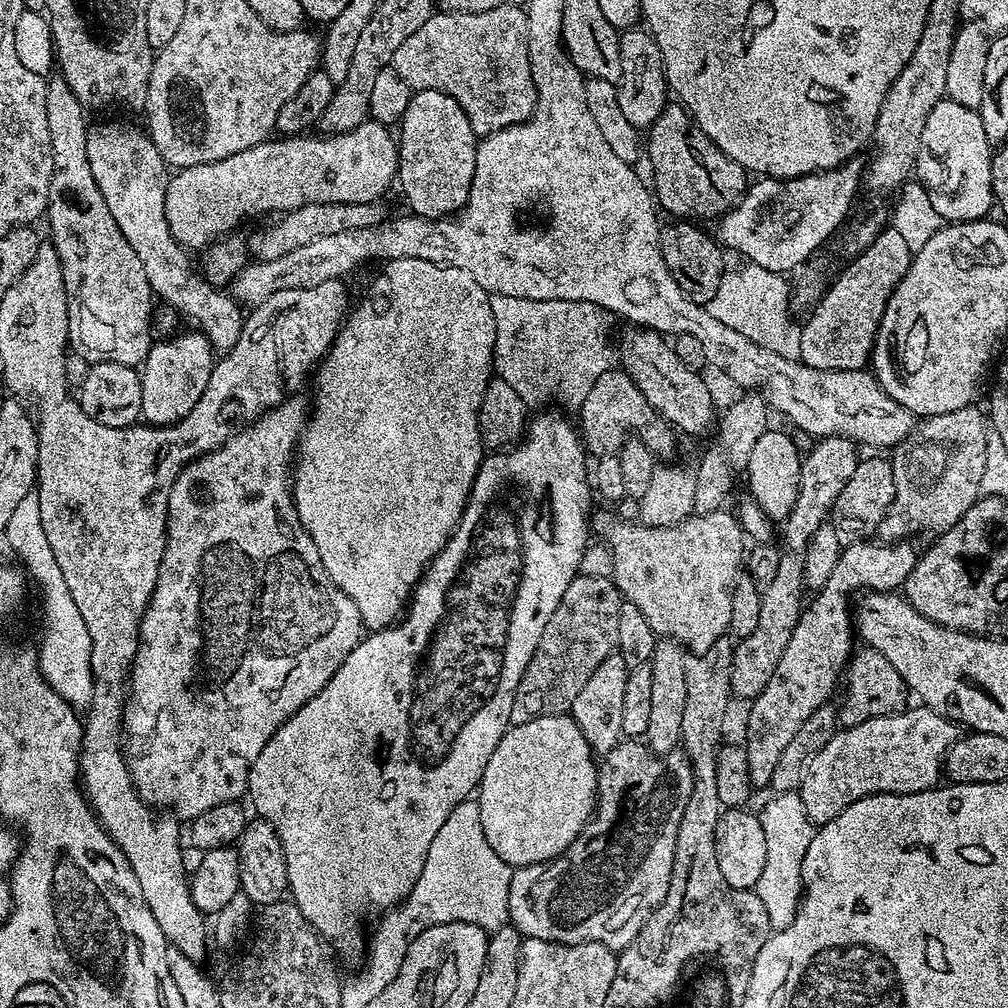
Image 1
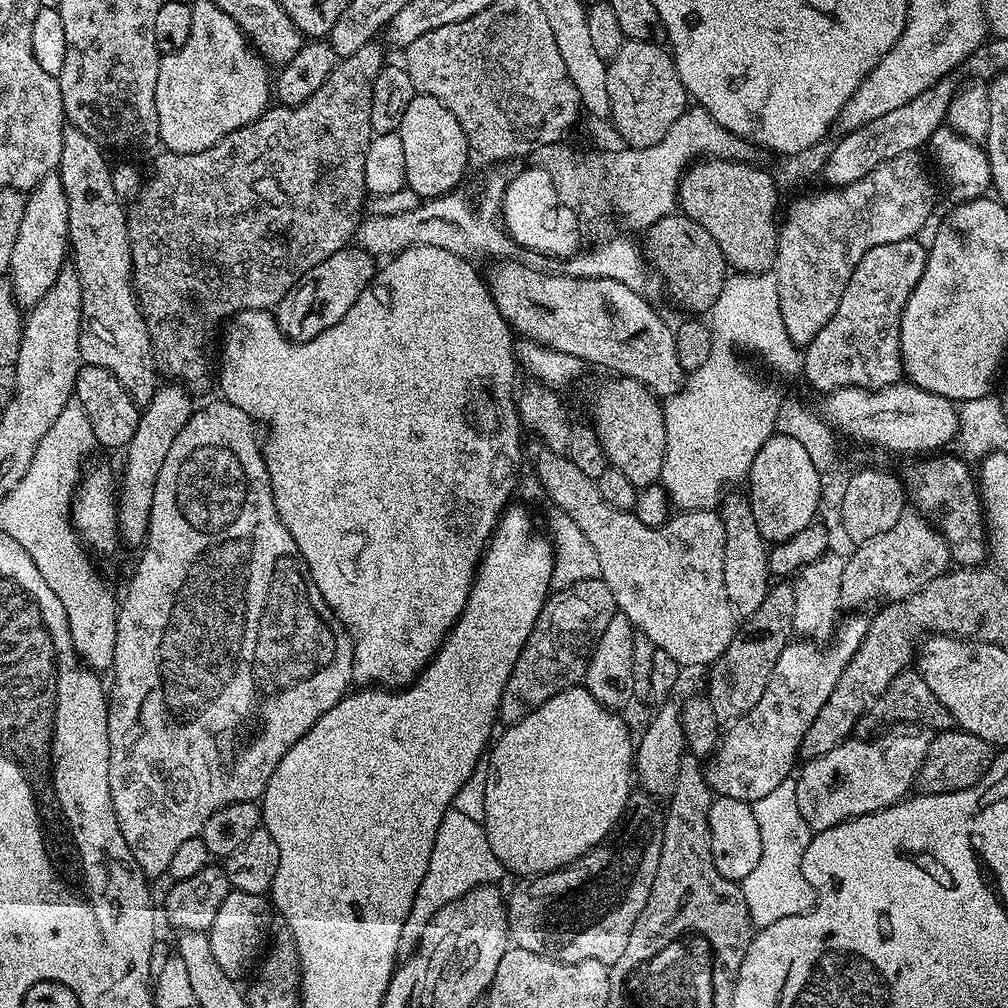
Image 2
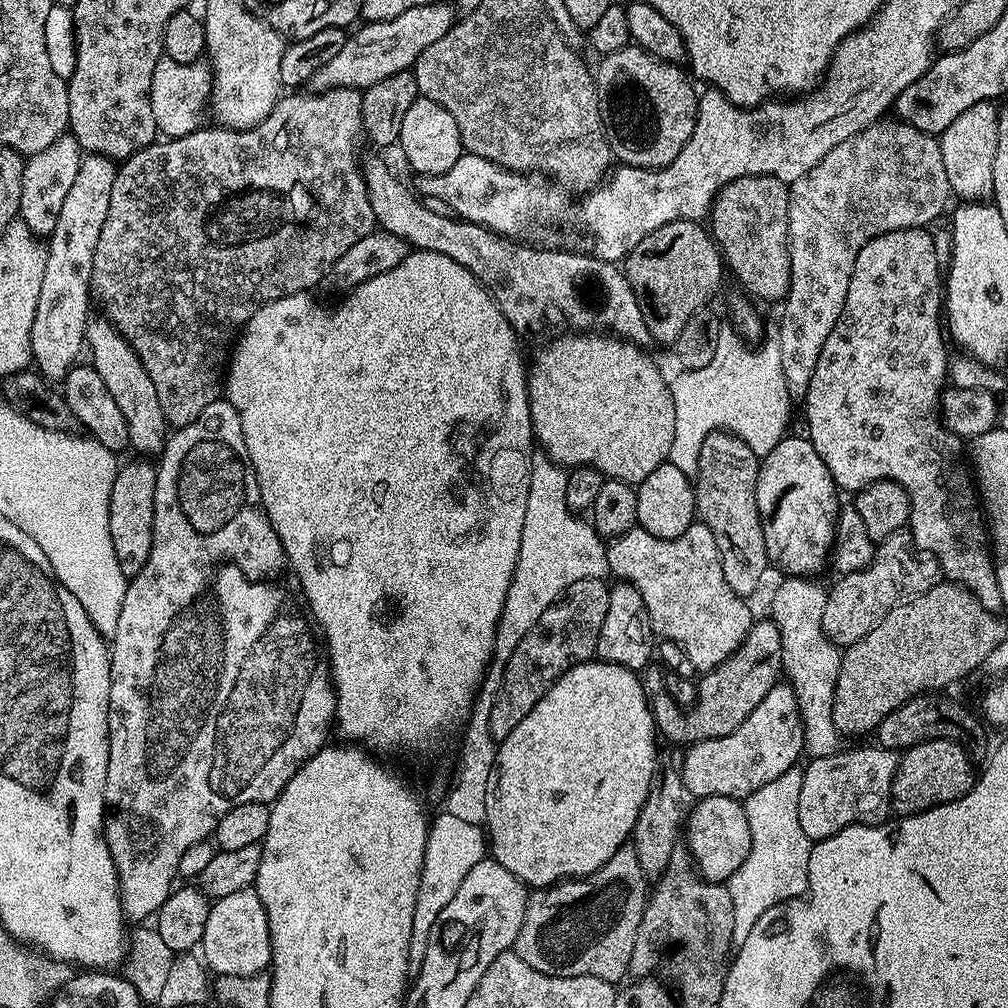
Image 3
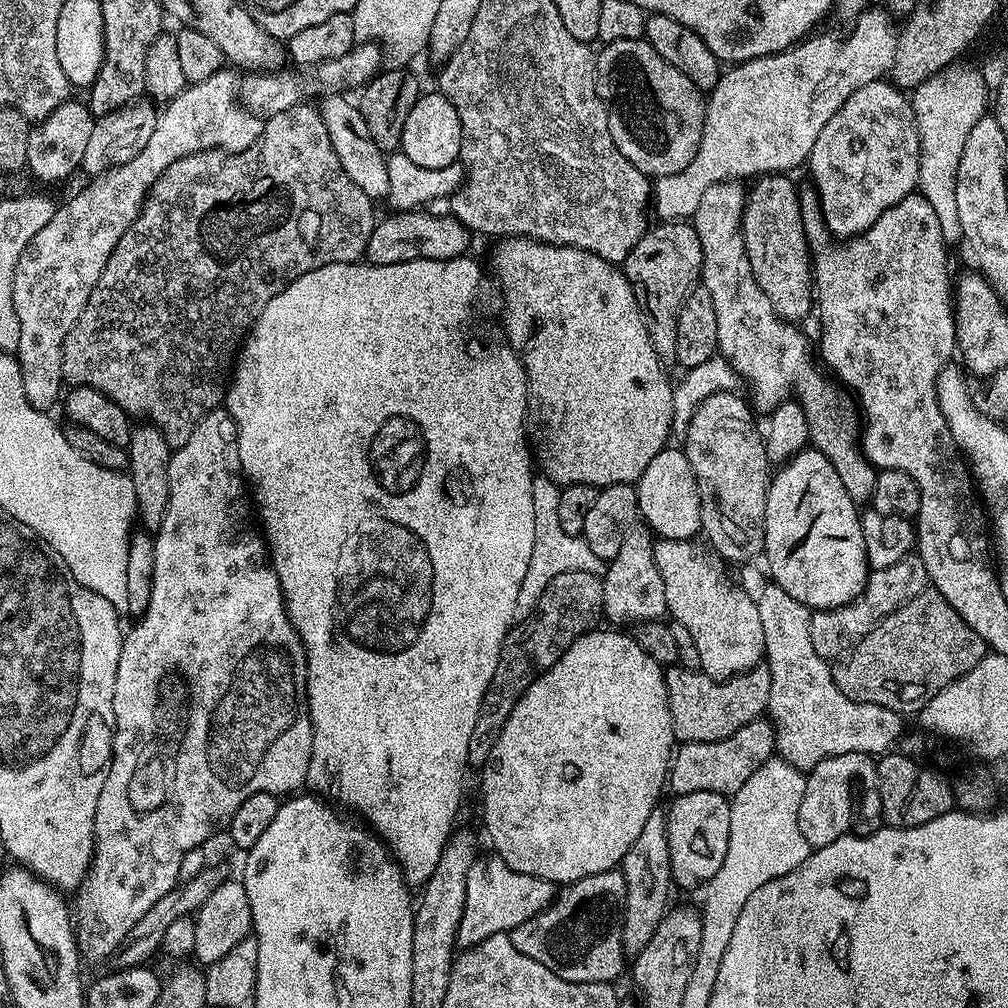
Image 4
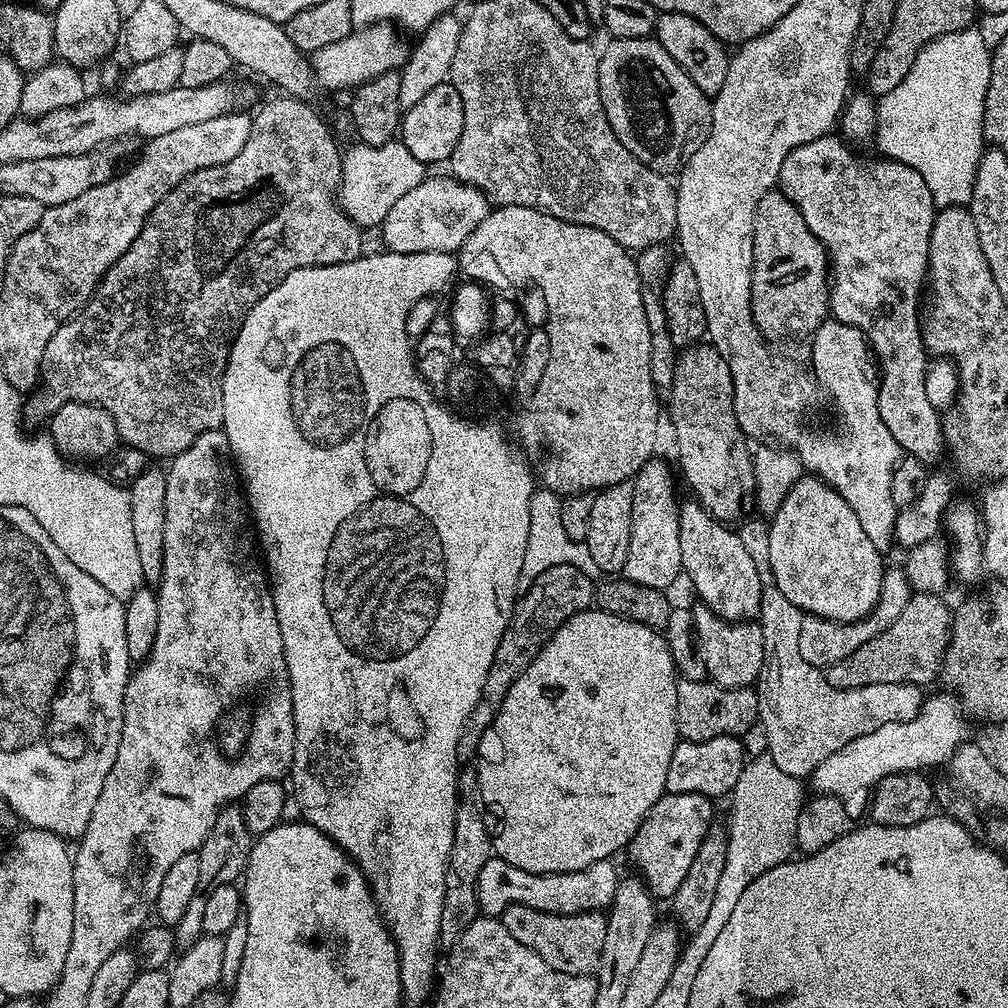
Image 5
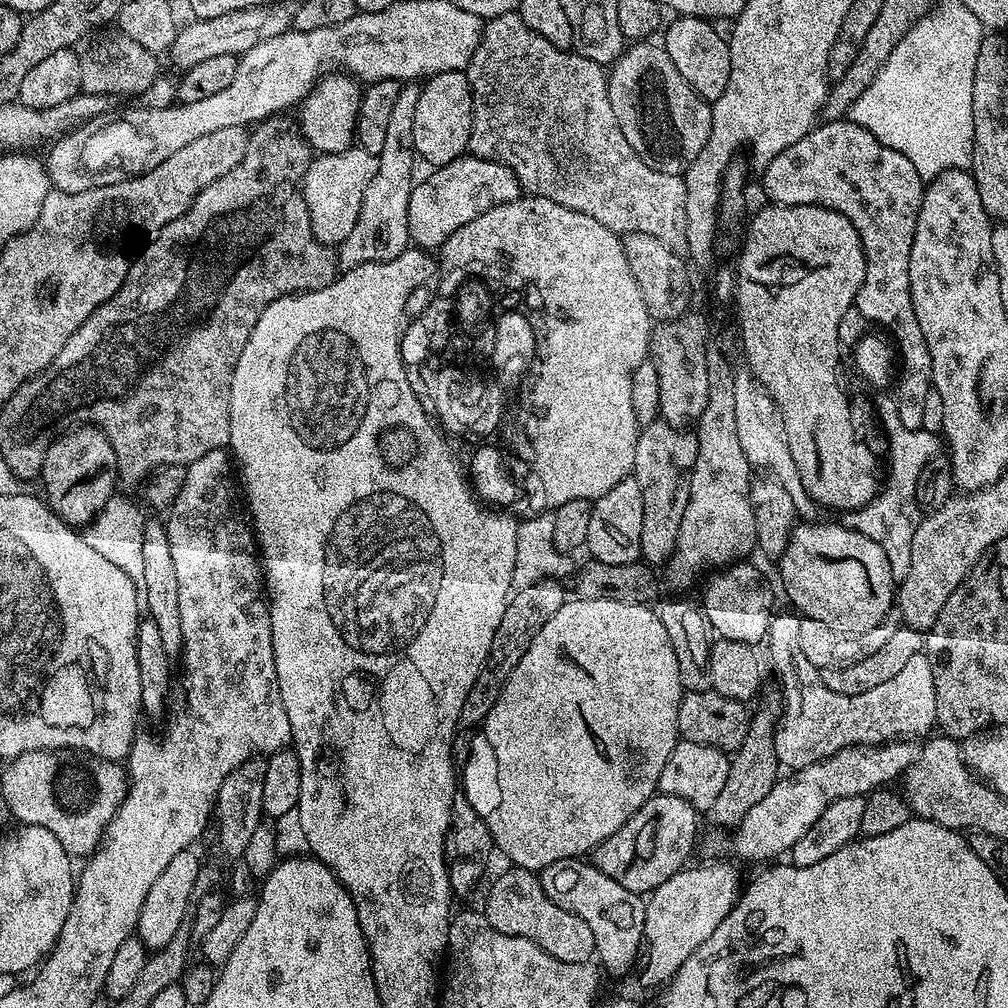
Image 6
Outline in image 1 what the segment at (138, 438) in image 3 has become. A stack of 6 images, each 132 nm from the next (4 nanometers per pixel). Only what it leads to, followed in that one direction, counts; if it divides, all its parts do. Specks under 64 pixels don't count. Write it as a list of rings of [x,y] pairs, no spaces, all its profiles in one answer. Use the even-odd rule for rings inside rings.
[[[59,74],[49,75],[46,80],[46,126],[50,126],[54,170],[50,178],[46,221],[52,231],[50,243],[58,254],[66,286],[68,342],[71,351],[88,361],[89,365],[118,362],[122,366],[139,369],[154,343],[150,331],[154,320],[154,293],[138,254],[134,254],[130,242],[122,238],[122,230],[118,230],[118,222],[114,222],[114,214],[110,214],[110,206],[106,206],[102,190],[98,190],[98,182],[94,182],[94,174],[90,174],[90,158],[86,158],[86,138],[90,124],[84,121],[84,116],[85,108],[78,102],[78,98],[74,98],[74,92],[64,77]]]

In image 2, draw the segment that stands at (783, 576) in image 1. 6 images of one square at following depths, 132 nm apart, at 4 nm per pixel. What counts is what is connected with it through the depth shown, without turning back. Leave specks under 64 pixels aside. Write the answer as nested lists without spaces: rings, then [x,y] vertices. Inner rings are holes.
[[[776,582],[771,585],[766,594],[766,602],[754,610],[737,627],[730,646],[711,665],[708,676],[706,695],[714,706],[714,714],[722,722],[735,722],[745,716],[758,698],[766,694],[766,682],[770,682],[770,674],[774,674],[774,662],[778,662],[782,650],[793,639],[794,633],[794,590],[788,582]]]

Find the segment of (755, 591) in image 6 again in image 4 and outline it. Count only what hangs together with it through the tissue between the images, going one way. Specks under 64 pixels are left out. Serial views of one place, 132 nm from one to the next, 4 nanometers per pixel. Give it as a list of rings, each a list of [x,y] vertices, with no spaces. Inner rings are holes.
[[[666,446],[659,451],[635,484],[641,519],[660,538],[690,540],[701,531],[701,498],[693,467],[683,449]]]

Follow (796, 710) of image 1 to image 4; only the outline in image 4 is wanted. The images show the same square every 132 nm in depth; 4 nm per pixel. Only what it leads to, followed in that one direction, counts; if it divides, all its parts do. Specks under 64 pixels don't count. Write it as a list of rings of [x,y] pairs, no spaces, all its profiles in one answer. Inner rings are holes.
[[[761,718],[742,726],[730,738],[722,738],[718,742],[698,742],[697,744],[681,743],[675,749],[667,783],[676,796],[694,794],[698,790],[706,790],[714,794],[731,797],[762,762],[773,759],[776,752],[776,729],[771,719]]]

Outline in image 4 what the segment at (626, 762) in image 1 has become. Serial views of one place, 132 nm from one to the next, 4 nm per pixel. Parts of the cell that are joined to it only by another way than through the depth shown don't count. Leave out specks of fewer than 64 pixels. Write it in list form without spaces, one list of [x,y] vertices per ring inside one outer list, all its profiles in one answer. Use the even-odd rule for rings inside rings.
[[[623,871],[594,874],[563,885],[547,908],[522,922],[510,935],[518,951],[534,962],[542,962],[546,970],[554,970],[558,978],[579,984],[607,984],[626,968],[622,938],[625,906]]]

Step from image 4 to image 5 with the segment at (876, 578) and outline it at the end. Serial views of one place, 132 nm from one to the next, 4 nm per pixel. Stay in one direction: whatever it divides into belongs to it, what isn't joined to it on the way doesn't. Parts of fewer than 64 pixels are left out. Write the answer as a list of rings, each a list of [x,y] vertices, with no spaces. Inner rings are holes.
[[[889,567],[886,572],[886,584],[887,588],[881,592],[872,613],[861,620],[851,620],[844,624],[840,620],[827,620],[821,616],[805,615],[802,630],[798,633],[798,650],[802,653],[802,658],[806,658],[810,666],[826,670],[834,662],[842,662],[842,658],[854,654],[858,646],[866,646],[870,638],[878,638],[878,634],[882,634],[886,626],[891,626],[898,619],[898,614],[902,614],[902,610],[906,610],[906,602],[910,602],[914,594],[903,567]]]

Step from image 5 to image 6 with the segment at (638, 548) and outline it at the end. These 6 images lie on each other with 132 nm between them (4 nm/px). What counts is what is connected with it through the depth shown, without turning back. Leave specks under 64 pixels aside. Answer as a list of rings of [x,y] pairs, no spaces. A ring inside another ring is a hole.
[[[661,418],[641,427],[638,446],[634,450],[632,475],[642,486],[642,550],[643,563],[667,565],[678,542],[678,526],[690,498],[690,478],[696,461],[696,438],[691,431],[672,427]]]

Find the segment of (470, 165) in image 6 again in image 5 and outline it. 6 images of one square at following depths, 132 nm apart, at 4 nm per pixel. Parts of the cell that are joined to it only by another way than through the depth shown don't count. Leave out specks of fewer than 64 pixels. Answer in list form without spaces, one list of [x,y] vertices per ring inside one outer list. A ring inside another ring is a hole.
[[[451,174],[429,175],[421,184],[414,186],[414,190],[402,194],[394,206],[390,206],[390,214],[386,214],[382,225],[383,247],[398,254],[459,253],[466,238],[470,238],[474,226],[478,226],[478,222],[482,222],[489,211],[489,197],[474,185],[464,184]]]

